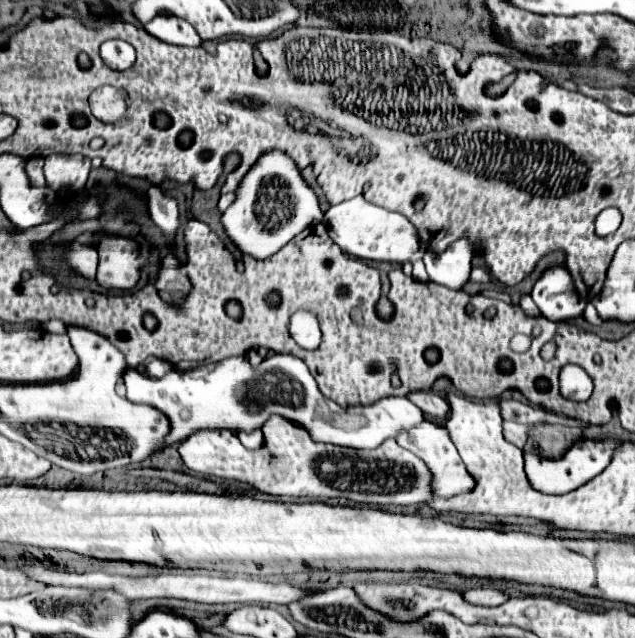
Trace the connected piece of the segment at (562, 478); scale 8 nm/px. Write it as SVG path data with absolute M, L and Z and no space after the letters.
M579 439L561 459L551 461L537 457L535 453L524 453L524 470L529 479L529 485L535 491L549 493L549 495L565 495L577 487L581 487L585 481L591 481L595 475L599 475L611 461L613 449L619 445L615 439L605 439L605 441L589 441L589 439Z

